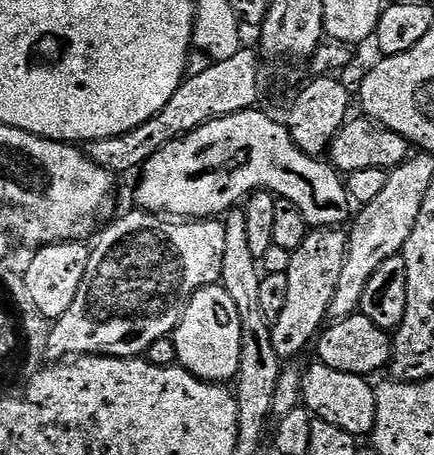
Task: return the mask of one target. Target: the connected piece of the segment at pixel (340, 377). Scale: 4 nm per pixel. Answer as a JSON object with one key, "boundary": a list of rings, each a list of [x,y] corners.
{"boundary":[[[313,362],[309,369],[304,369],[301,378],[301,400],[316,419],[338,424],[353,436],[364,438],[372,433],[377,413],[377,394],[369,383],[364,376],[331,370],[331,366]]]}

